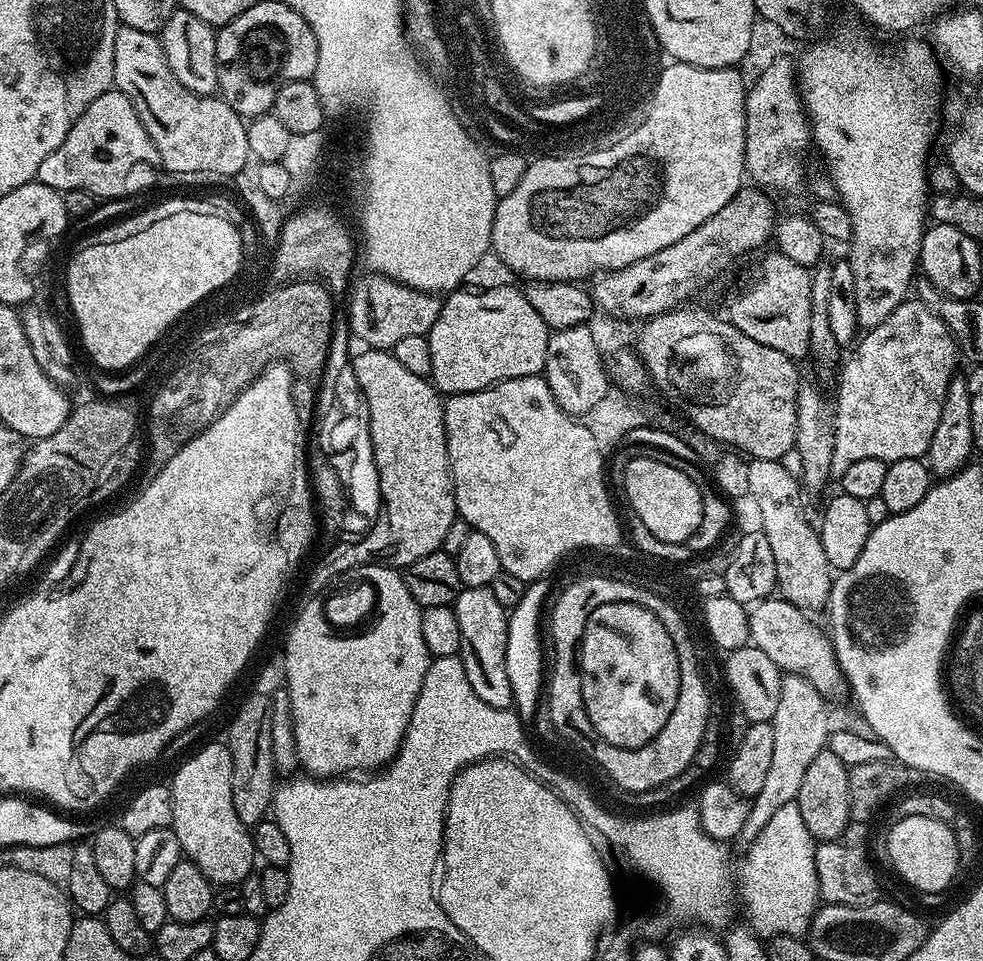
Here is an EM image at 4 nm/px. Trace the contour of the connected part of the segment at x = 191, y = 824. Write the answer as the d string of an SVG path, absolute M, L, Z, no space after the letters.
M227 743L208 744L200 748L170 779L172 801L174 802L174 818L172 829L178 834L178 842L182 846L185 857L193 860L216 886L236 886L246 877L253 875L258 864L256 847L252 841L252 833L249 825L234 814L234 802L232 801L232 755L228 752Z

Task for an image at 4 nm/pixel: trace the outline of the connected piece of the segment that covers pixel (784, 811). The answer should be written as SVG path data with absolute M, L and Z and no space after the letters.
M795 802L779 808L774 818L766 822L766 826L747 848L748 853L740 864L740 900L744 903L745 914L748 915L747 923L761 938L803 937L812 924L812 915L821 903L821 898L816 873L816 844L810 830L806 830L806 822L802 822L802 810L798 810Z

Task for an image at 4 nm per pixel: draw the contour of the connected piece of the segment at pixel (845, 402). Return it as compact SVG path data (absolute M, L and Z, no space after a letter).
M909 298L899 304L878 326L867 329L855 345L855 352L847 362L841 376L838 388L838 402L834 404L834 450L832 452L832 463L830 465L831 477L838 480L851 463L858 462L863 458L878 458L880 461L892 463L902 458L921 459L928 451L931 438L934 436L935 427L938 426L939 415L942 410L942 402L945 401L946 390L949 383L956 374L957 362L960 362L959 348L956 340L946 329L945 323L932 310L919 300Z

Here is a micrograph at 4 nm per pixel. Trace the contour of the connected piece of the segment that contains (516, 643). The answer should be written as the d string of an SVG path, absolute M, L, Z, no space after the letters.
M540 577L528 584L526 594L523 595L518 606L512 608L508 615L507 644L506 644L506 674L509 675L513 703L517 715L528 722L533 716L538 698L542 696L544 681L542 682L542 644L540 642L540 612L542 604L547 598L552 586L549 577Z

